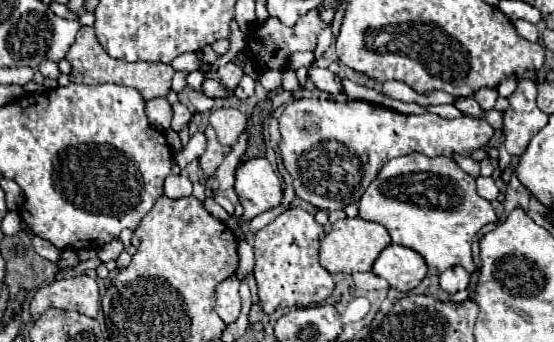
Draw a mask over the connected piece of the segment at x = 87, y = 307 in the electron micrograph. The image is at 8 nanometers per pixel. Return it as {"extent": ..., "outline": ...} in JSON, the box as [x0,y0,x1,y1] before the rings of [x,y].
{"extent":[30,274,100,320],"outline":[[[80,274],[74,278],[54,280],[52,284],[42,286],[40,290],[36,290],[34,300],[30,304],[32,320],[38,320],[40,314],[50,306],[62,310],[76,310],[84,316],[96,318],[100,310],[100,292],[96,280],[88,274]]]}

